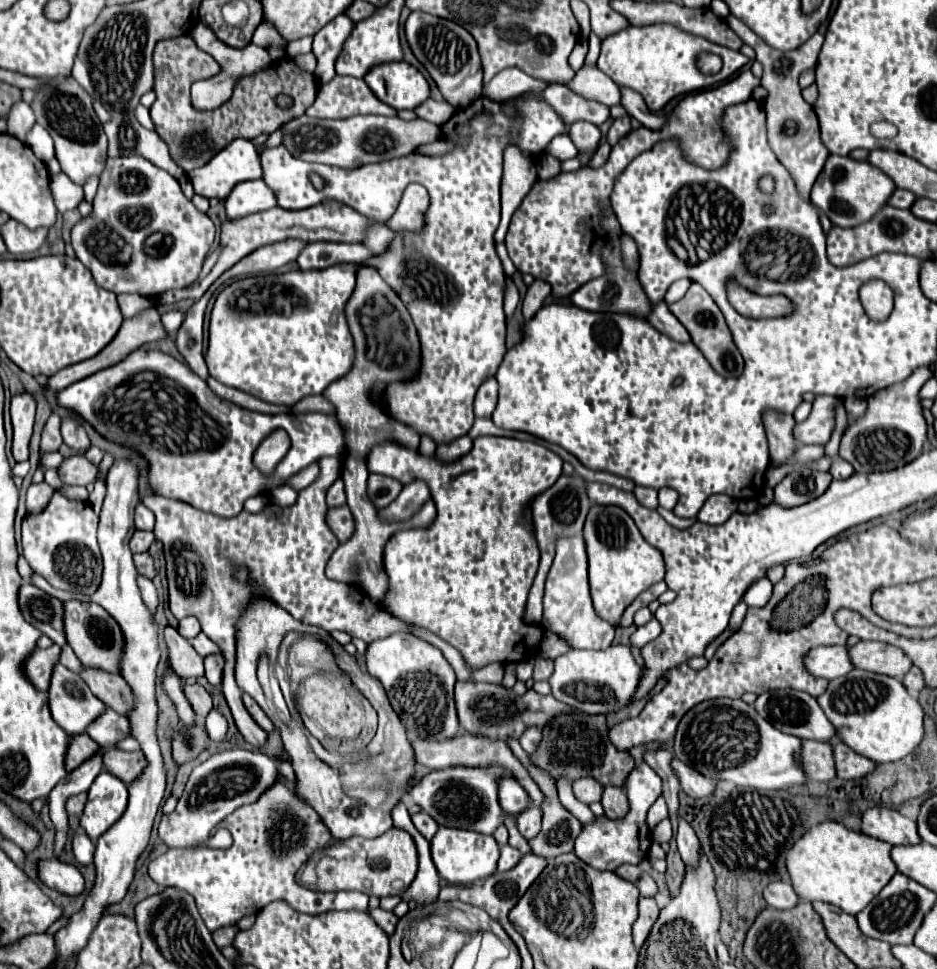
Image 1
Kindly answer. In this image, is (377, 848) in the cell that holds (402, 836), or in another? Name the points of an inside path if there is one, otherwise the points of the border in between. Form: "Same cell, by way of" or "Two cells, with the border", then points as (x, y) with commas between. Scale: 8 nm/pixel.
Same cell, by way of (402, 837)

